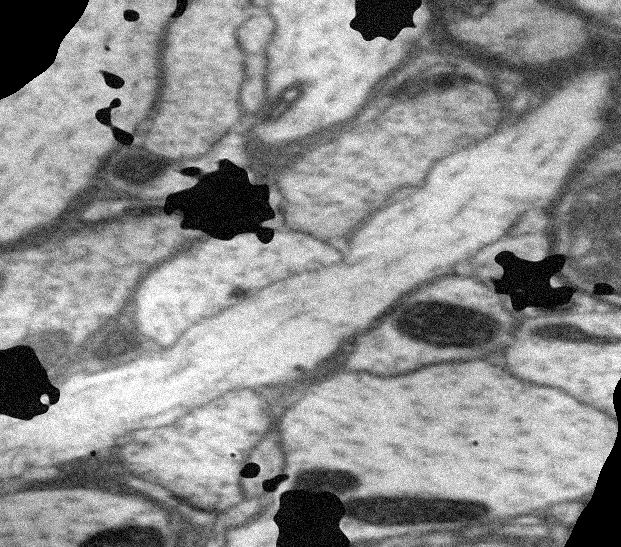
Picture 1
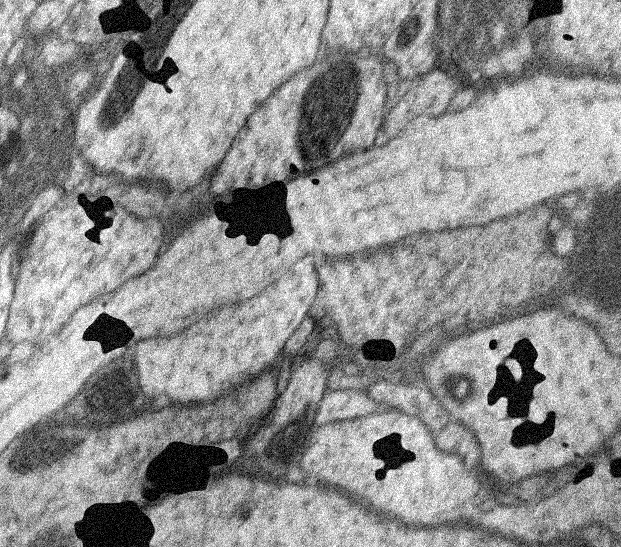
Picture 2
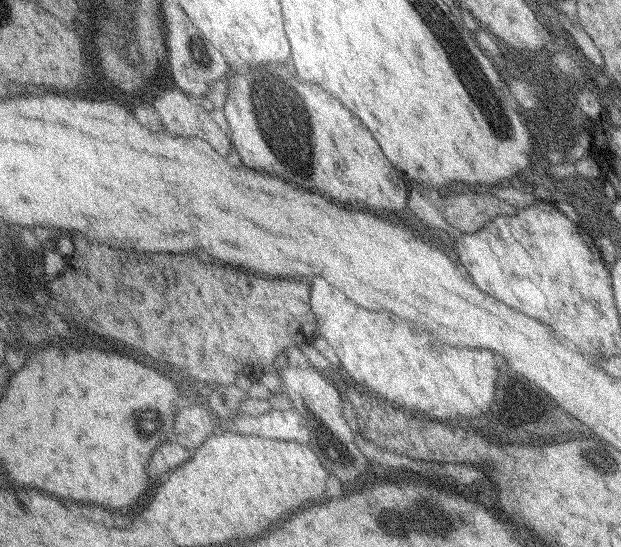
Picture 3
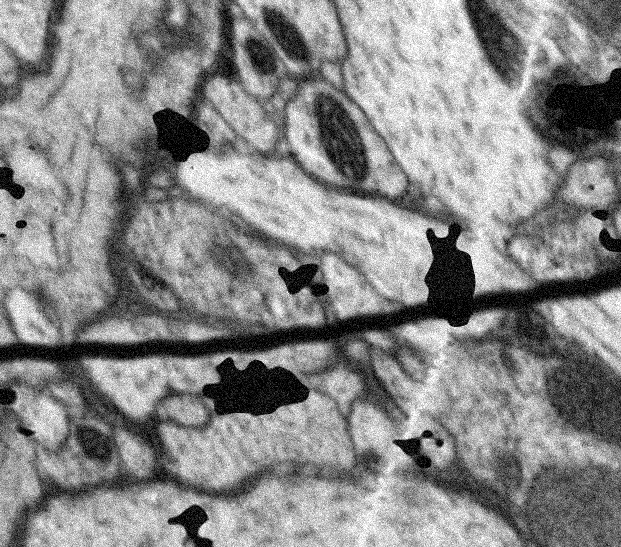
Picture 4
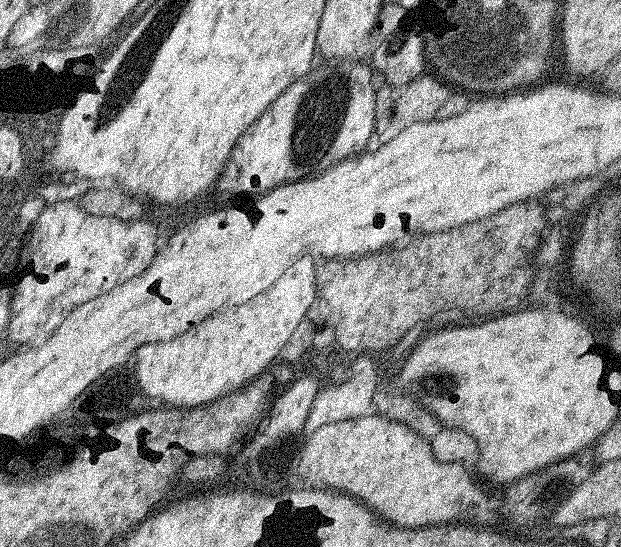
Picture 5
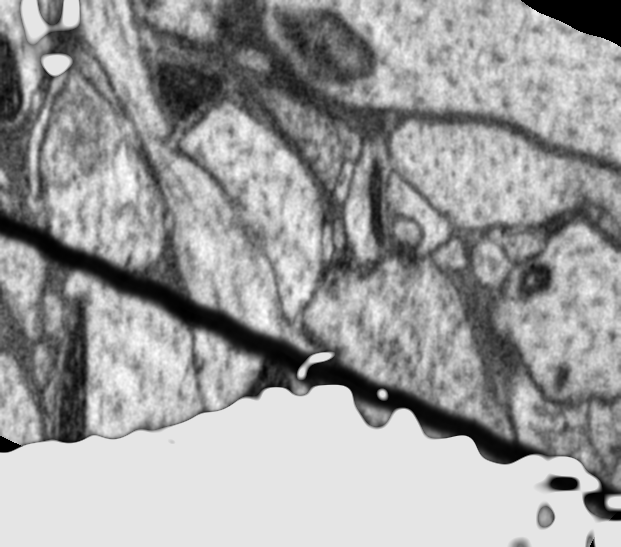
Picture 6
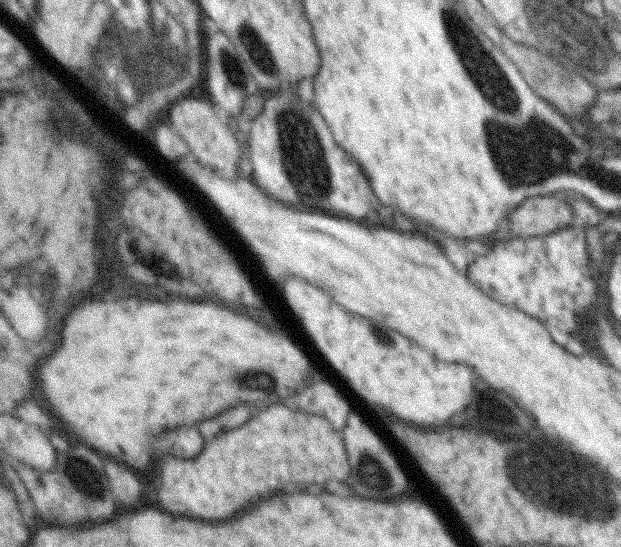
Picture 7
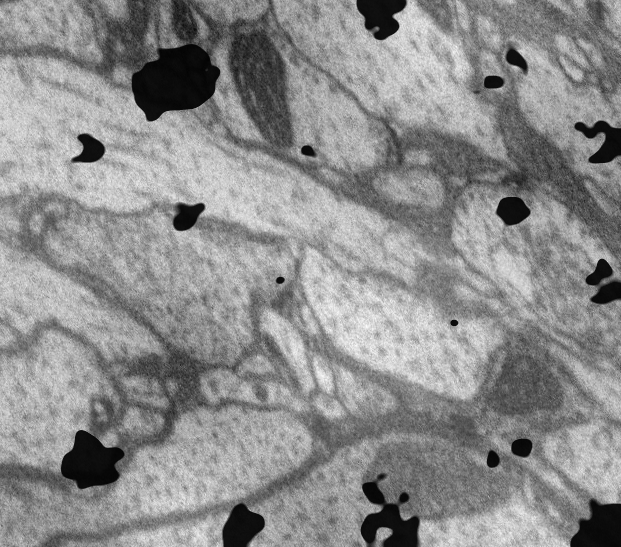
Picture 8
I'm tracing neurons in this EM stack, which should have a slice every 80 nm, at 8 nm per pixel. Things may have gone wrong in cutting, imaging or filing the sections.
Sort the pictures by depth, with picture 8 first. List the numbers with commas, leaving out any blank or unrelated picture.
8, 6, 3, 2, 5, 1, 7, 4

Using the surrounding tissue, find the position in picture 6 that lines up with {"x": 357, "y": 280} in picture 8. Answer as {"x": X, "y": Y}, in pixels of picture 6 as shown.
{"x": 267, "y": 259}

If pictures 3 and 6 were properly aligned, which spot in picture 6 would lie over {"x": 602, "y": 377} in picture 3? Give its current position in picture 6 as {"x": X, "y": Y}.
{"x": 107, "y": 69}

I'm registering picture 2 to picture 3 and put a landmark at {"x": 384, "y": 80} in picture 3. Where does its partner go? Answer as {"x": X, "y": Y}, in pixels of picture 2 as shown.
{"x": 236, "y": 60}

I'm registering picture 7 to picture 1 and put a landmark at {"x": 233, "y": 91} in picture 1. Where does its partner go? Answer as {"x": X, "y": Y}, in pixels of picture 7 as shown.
{"x": 243, "y": 425}

